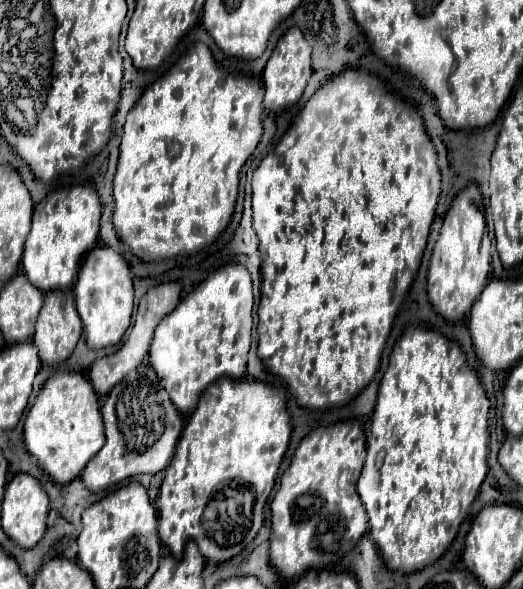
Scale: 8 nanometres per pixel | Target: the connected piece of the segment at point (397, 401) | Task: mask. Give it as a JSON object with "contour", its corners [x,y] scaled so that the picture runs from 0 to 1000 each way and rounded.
{"contour":[[[795,555],[788,569],[769,569],[757,586],[753,586],[753,596],[746,603],[746,620],[742,620],[742,630],[734,633],[730,640],[730,650],[727,650],[727,660],[723,660],[723,681],[719,681],[719,691],[715,691],[715,705],[711,705],[711,725],[707,725],[707,739],[704,739],[704,776],[700,776],[700,786],[696,786],[696,796],[692,796],[692,806],[685,813],[685,840],[700,861],[700,871],[704,871],[704,905],[707,912],[715,915],[723,935],[727,935],[727,946],[734,952],[734,959],[746,966],[746,969],[765,969],[765,973],[792,973],[792,969],[803,969],[811,966],[815,959],[837,952],[853,935],[857,935],[857,925],[868,919],[872,905],[876,905],[876,895],[880,888],[887,885],[906,844],[914,840],[918,834],[918,823],[933,803],[933,752],[937,752],[937,739],[933,739],[933,694],[937,694],[937,681],[925,667],[925,657],[914,643],[914,637],[891,620],[891,606],[880,593],[880,586],[872,579],[857,579],[853,572],[845,572],[841,565],[834,562],[822,562],[822,559],[803,559]]]}

